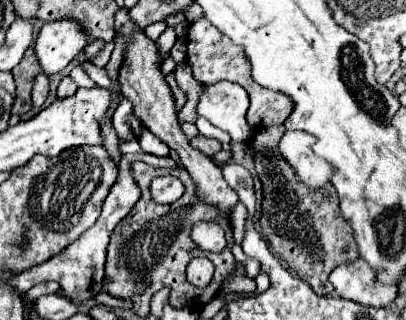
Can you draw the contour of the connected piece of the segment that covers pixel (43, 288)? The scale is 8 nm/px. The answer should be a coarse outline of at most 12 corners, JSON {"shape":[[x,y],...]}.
{"shape":[[43,282],[25,292],[27,302],[35,302],[39,296],[55,294],[57,282]]}

